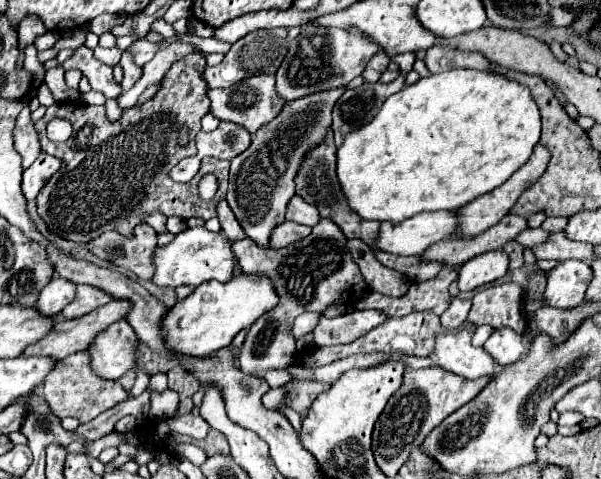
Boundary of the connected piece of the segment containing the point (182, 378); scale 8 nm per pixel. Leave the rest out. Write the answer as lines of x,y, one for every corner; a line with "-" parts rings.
176,367
168,373
168,387
174,389
180,395
180,413
188,413
192,407
192,393
196,393
200,389
200,383
196,377
192,377
192,373
188,373
182,367

